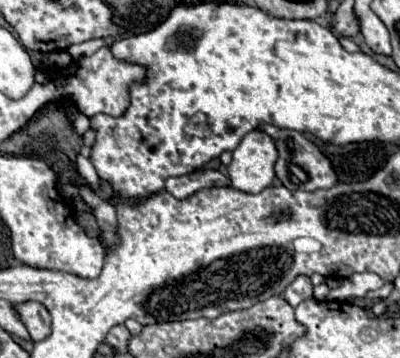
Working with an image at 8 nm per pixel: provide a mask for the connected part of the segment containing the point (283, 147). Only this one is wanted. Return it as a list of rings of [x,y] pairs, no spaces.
[[[261,123],[259,129],[267,135],[273,137],[275,147],[279,151],[279,159],[277,159],[277,177],[283,181],[283,185],[291,191],[301,189],[301,191],[315,191],[315,189],[329,189],[335,185],[337,175],[331,167],[331,161],[317,149],[315,143],[311,143],[307,137],[303,137],[303,133],[299,131],[291,131],[291,129],[279,129],[275,125],[265,125]]]

